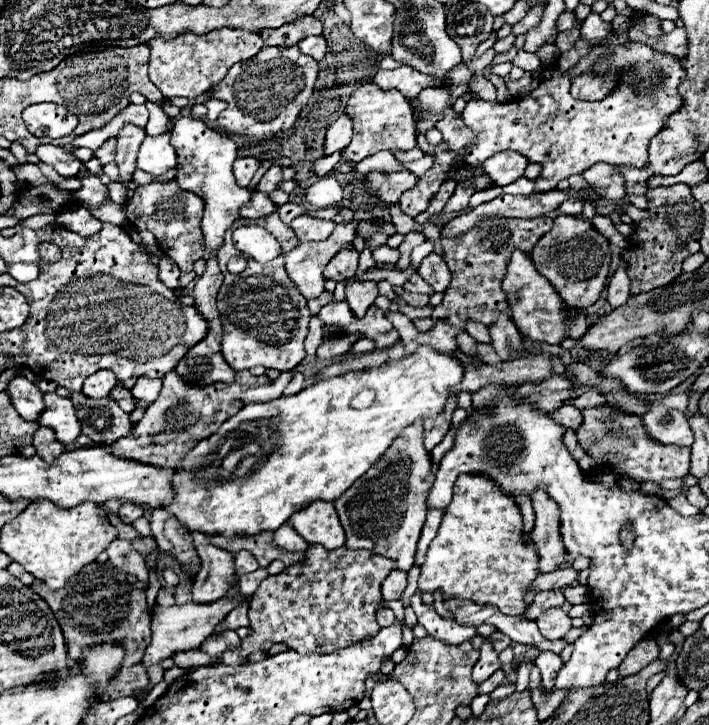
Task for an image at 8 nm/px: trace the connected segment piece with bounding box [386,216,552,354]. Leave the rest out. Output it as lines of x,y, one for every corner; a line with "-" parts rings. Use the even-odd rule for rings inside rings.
492,216
492,218
486,218
486,220
482,220
476,228
470,228
470,232
466,232
466,236
458,236
456,240
440,240
440,244
442,244
442,250
444,250
444,260
446,260
446,264
450,266
450,272
452,272
452,284
450,284
450,288
448,288
448,292
444,294
444,300
434,308
434,312
432,312
432,320
434,320
434,328
430,330
430,332
418,332
416,330
416,326
404,316
404,314
400,314
400,312
388,312
386,314
386,318
388,320
392,320
392,324
394,324
394,328
400,332
400,340
404,342
404,346
406,346
406,352
408,354
412,354
418,346
430,346
432,350
436,350
436,352
454,352
456,348
458,348
458,342
456,342
456,336
462,332
462,330
466,330
466,322
468,320
474,320
474,322
482,322
484,326
492,326
492,320
496,320
496,312
506,312
508,316
510,316
510,312
508,312
508,302
504,300
504,290
500,288
500,284
502,284
502,280
504,280
504,268
508,266
508,256
512,256
512,248
520,248
524,254
530,254
532,252
532,248
536,246
536,242
548,232
552,228
552,218
550,216
536,216
536,218
504,218
504,216

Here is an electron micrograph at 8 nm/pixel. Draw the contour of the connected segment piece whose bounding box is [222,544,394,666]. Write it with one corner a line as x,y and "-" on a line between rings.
314,544
306,550
306,560
294,566
288,566
278,576
268,576
261,582
257,591
252,595
248,610
250,634
244,638
244,646
232,652
222,654
222,662
228,666
238,666
246,660
252,650
268,650
272,644
286,644
290,650
300,654
328,654
360,640
368,640
376,636
380,630
376,622
376,610
382,604
380,584
394,570
392,560
372,554
368,550
348,550
346,546
336,550
326,550
320,544

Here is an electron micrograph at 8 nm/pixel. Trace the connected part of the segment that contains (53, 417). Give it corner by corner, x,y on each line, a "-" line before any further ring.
54,392
54,394
44,394
44,402
46,410
40,414
40,426
52,428
62,444
72,446
82,432
72,400
62,398

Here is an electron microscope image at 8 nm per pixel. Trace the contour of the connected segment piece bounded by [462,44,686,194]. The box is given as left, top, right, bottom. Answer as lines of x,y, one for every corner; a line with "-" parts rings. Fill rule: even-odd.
630,44
630,48
620,46
614,54
606,54
602,46
592,48
592,52
580,60
580,66
568,74
554,70
548,80
542,80
540,86
524,98
514,98
506,104
486,100
468,102
462,120
474,130
476,138
468,144
464,162
480,166
498,150
514,150
528,158
528,162
542,166
534,188
536,194
556,190
560,180
582,174
596,162
644,168
650,140
662,130
668,116
682,106
678,84
684,80
684,74
684,66
678,58
658,54
644,44
-
616,64
624,80
606,100
578,102
570,96
570,78
574,74
606,74
608,66

